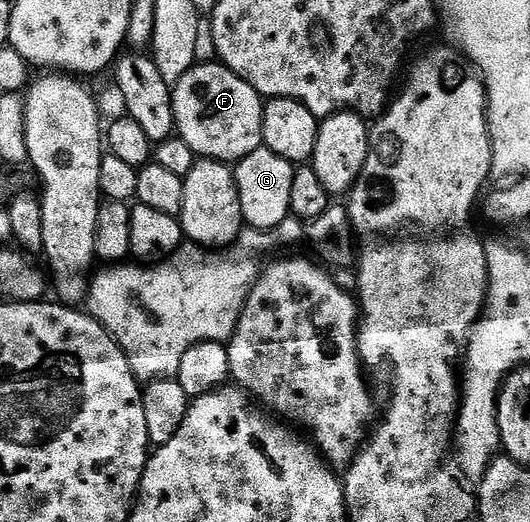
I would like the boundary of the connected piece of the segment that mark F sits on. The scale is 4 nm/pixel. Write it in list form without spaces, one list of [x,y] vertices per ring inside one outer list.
[[[214,62],[194,65],[173,84],[175,129],[178,138],[183,138],[184,145],[196,151],[196,156],[234,165],[263,146],[264,100],[222,62]]]

